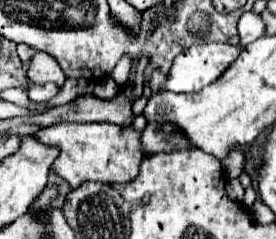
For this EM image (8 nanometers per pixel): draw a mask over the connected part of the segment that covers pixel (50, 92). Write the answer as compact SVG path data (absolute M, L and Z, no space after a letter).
M46 83L46 85L30 85L30 91L28 91L28 97L32 101L50 101L56 93L60 91L60 87L56 83Z

